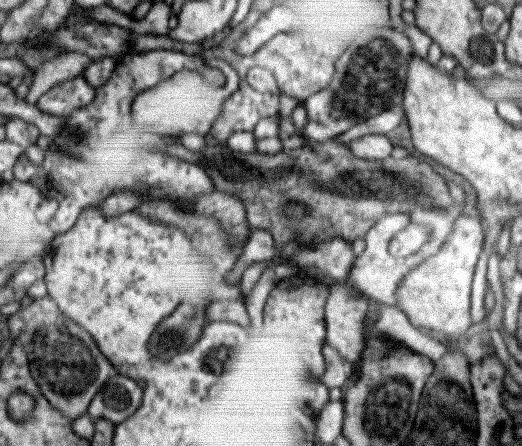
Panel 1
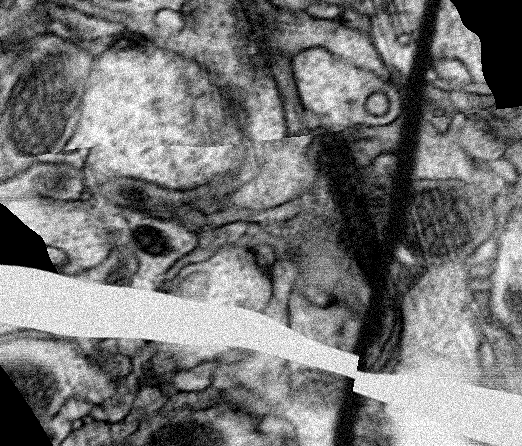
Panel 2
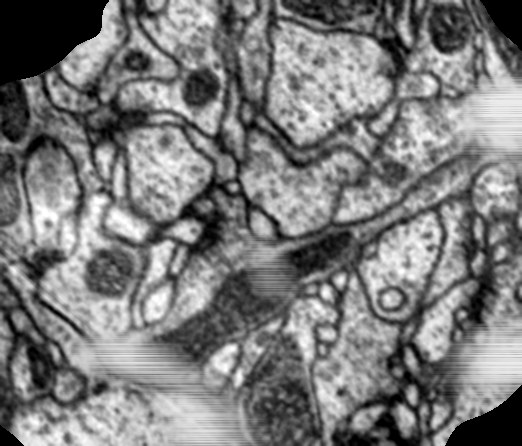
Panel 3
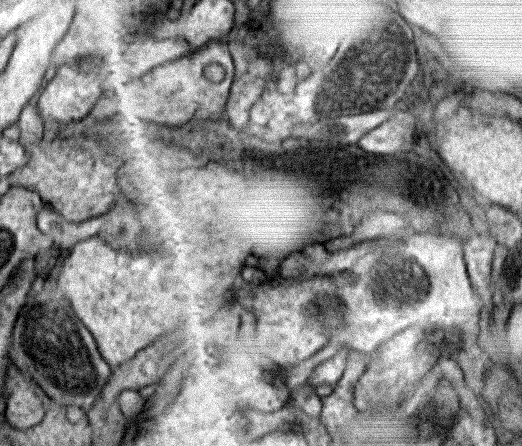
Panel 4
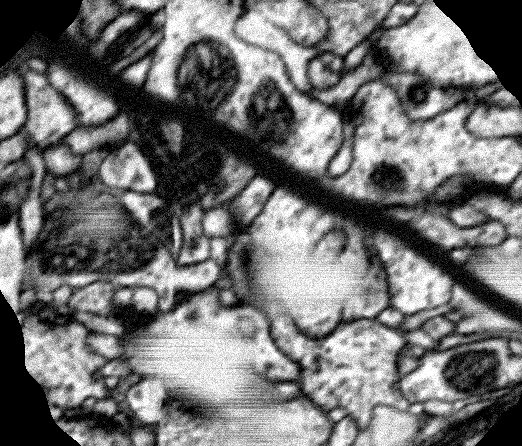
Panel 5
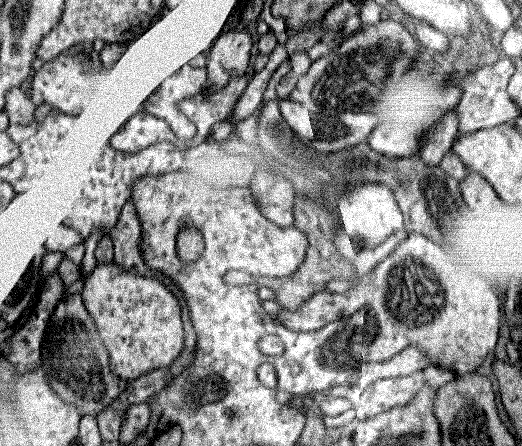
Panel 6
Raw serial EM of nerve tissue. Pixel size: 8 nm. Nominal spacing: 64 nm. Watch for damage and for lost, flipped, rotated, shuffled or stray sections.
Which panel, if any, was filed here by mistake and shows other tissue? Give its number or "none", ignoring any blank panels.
none

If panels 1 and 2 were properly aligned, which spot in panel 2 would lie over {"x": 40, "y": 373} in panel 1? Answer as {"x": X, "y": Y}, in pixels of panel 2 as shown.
{"x": 15, "y": 99}

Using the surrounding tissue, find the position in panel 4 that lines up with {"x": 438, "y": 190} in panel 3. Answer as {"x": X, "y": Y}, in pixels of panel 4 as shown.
{"x": 114, "y": 134}

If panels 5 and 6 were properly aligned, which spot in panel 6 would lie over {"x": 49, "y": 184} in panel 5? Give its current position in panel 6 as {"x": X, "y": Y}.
{"x": 450, "y": 75}

